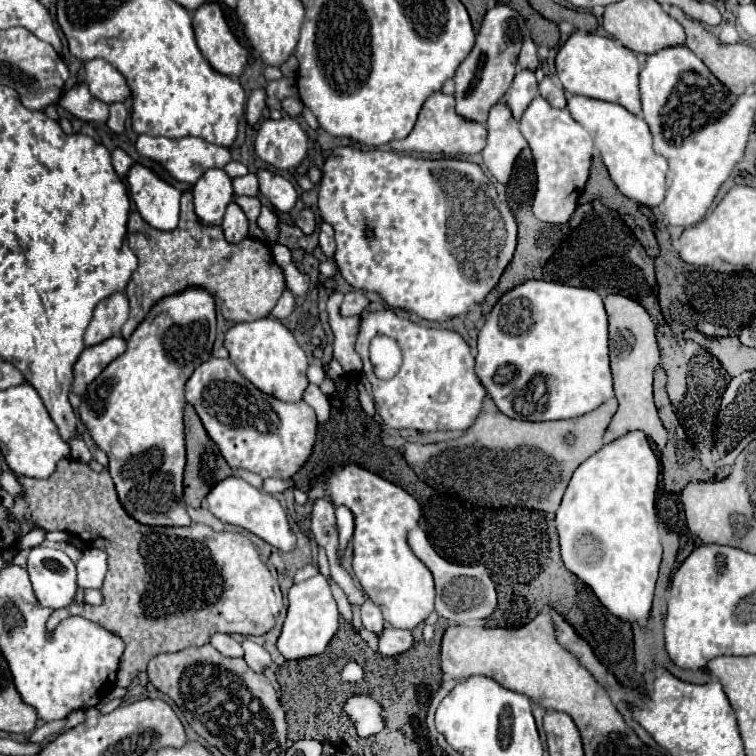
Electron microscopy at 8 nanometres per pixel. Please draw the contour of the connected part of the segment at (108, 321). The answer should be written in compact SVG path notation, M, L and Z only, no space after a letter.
M117 292L115 296L109 296L107 300L99 302L93 320L85 332L85 346L89 348L101 344L107 338L119 336L121 326L127 322L127 318L129 318L129 302L125 294Z

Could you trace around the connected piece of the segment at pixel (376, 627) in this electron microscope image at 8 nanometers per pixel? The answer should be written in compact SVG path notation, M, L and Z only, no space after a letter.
M365 600L365 604L361 606L361 618L363 618L363 626L373 632L375 636L381 636L383 628L385 628L385 620L381 616L379 606L375 606L371 600Z

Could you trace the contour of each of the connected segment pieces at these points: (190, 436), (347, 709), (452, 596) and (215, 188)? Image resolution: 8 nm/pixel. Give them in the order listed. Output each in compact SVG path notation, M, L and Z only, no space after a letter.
M191 404L185 406L185 440L187 440L187 466L185 466L185 490L183 490L183 502L187 506L193 506L193 508L201 508L201 502L203 498L211 492L211 488L233 476L233 470L229 468L229 464L225 462L225 458L221 456L219 448L215 448L215 454L213 454L213 440L207 436L195 408Z
M355 694L341 704L343 714L347 714L349 722L355 726L359 738L377 736L385 728L383 708L381 704L369 694Z
M415 528L407 534L407 544L413 550L413 554L431 570L433 580L435 580L435 590L437 590L437 598L435 598L435 610L439 616L443 616L445 620L449 620L451 624L463 624L467 620L485 620L493 614L493 610L497 608L497 592L495 586L489 578L489 572L475 564L475 566L461 566L461 564L453 564L447 562L445 558L441 558L433 546L429 544L425 532L421 528Z
M207 170L193 186L195 216L201 226L219 226L227 204L233 200L231 178L219 170Z

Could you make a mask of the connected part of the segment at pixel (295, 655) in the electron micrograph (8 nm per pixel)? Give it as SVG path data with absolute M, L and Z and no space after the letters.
M317 574L301 584L291 586L289 594L291 594L291 606L287 610L283 632L277 640L279 652L287 660L299 660L299 658L321 654L327 648L329 640L333 638L333 634L337 632L337 626L339 626L339 610L337 610L335 598L331 594L329 580L323 574Z

